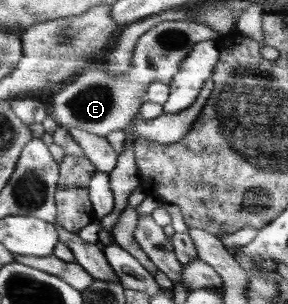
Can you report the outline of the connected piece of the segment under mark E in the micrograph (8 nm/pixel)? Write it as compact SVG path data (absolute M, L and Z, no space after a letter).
M195 21L160 22L145 32L133 46L132 65L127 72L109 75L105 64L84 69L73 82L59 88L54 94L51 116L60 127L86 130L101 137L125 130L133 118L140 116L147 100L145 94L149 83L161 81L169 84L193 46L199 42L216 40L219 36L219 32Z

